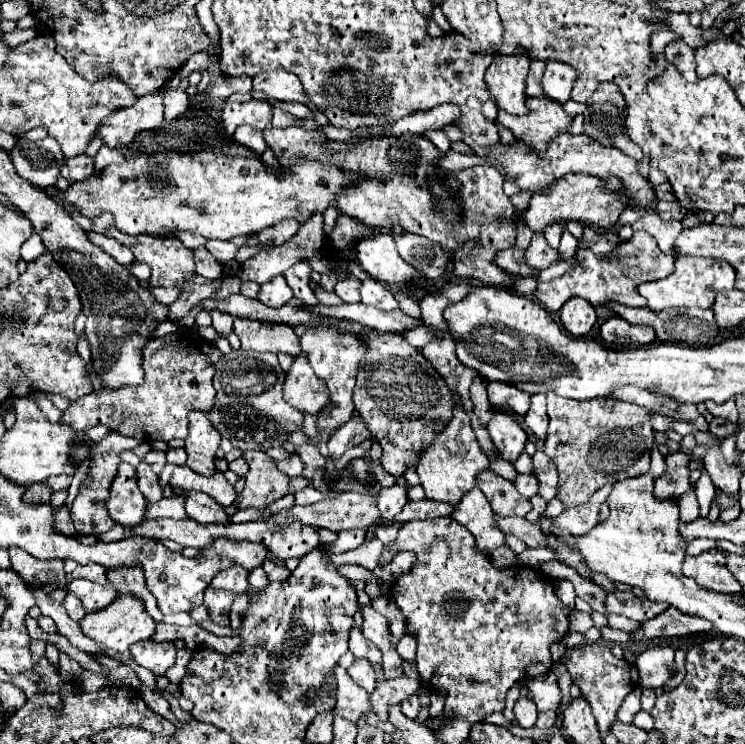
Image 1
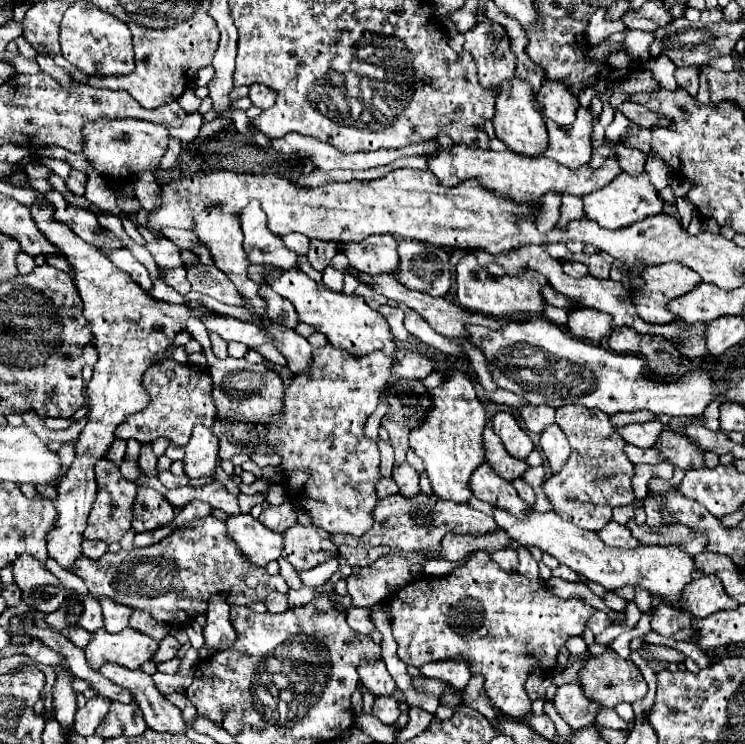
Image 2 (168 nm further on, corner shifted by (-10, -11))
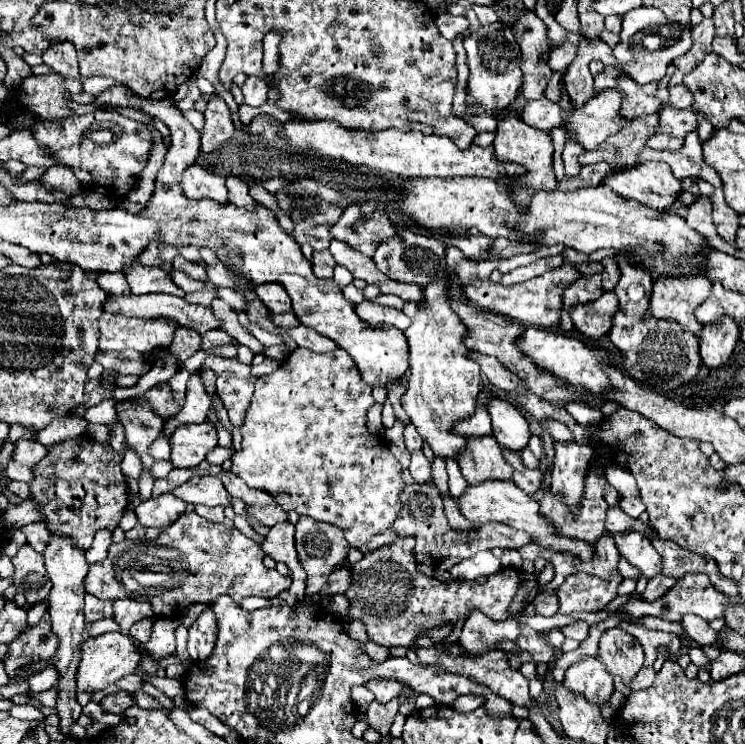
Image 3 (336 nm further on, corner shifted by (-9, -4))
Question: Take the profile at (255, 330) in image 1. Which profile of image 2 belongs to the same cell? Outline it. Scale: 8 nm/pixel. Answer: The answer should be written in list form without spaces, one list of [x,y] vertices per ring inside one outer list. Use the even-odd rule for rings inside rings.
[[[211,314],[203,318],[203,324],[209,334],[219,334],[227,342],[243,342],[247,346],[257,346],[271,342],[275,344],[273,338],[269,338],[257,324],[253,322],[243,322],[231,316],[221,316],[221,314]]]

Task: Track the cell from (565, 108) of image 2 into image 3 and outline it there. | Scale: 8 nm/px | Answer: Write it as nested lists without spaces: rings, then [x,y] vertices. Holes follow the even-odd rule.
[[[540,97],[536,101],[528,101],[522,119],[530,123],[530,127],[542,129],[542,131],[552,131],[554,127],[560,127],[562,123],[562,107],[546,97]]]

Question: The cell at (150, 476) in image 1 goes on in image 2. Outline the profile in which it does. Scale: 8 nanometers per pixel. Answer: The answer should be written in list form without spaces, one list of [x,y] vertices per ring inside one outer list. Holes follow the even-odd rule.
[[[141,444],[141,452],[139,452],[139,466],[143,468],[145,474],[157,474],[155,466],[157,466],[157,456],[153,454],[151,444]]]

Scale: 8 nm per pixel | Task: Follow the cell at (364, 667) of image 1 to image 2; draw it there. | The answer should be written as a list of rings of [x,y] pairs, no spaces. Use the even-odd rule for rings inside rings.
[[[385,696],[385,698],[375,698],[373,702],[373,716],[377,716],[383,724],[395,724],[397,718],[401,716],[399,704],[393,696]]]

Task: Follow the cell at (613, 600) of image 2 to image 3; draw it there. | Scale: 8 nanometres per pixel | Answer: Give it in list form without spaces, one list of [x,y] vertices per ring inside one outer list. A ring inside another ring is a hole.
[[[686,573],[682,579],[676,581],[676,585],[672,589],[668,589],[654,603],[646,603],[644,599],[630,595],[628,601],[624,603],[624,611],[630,613],[632,617],[654,615],[654,617],[660,617],[660,619],[666,619],[666,621],[680,621],[682,615],[694,613],[694,615],[698,615],[698,617],[702,617],[706,621],[712,621],[712,619],[716,619],[716,617],[720,617],[724,613],[726,605],[728,605],[728,597],[714,589],[714,585],[710,583],[706,573]]]

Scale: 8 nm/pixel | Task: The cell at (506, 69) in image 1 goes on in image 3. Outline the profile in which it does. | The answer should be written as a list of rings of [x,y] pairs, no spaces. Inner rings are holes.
[[[512,107],[500,109],[496,115],[498,115],[496,117],[498,129],[496,129],[494,145],[492,145],[494,153],[500,161],[514,161],[514,163],[518,163],[526,169],[526,177],[514,177],[508,183],[508,191],[516,199],[518,205],[528,205],[534,191],[538,191],[538,189],[556,189],[556,185],[558,185],[556,177],[554,177],[554,171],[552,171],[552,153],[554,153],[552,137],[550,137],[548,131],[532,129],[530,125],[526,125],[522,121],[520,113]]]

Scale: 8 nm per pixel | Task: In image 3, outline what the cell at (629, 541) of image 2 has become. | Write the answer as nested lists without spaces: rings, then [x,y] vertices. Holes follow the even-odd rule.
[[[634,531],[632,533],[608,533],[608,535],[614,537],[614,543],[620,555],[628,563],[642,569],[644,577],[652,579],[660,573],[660,557],[648,537],[644,537],[642,533],[634,533]]]

